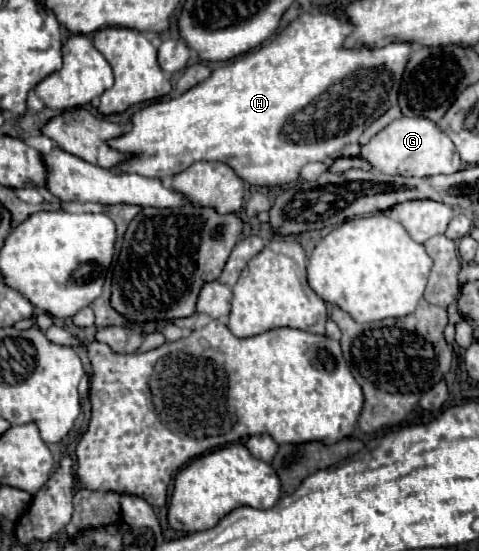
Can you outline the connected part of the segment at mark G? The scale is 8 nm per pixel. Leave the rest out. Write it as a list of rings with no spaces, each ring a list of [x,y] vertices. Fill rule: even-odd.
[[[403,116],[383,128],[369,144],[361,146],[359,152],[375,170],[399,176],[433,176],[433,174],[455,174],[461,168],[461,158],[451,138],[441,132],[436,123],[423,116]]]

